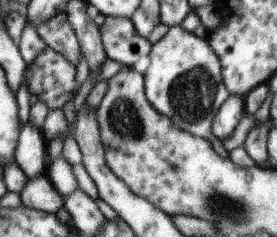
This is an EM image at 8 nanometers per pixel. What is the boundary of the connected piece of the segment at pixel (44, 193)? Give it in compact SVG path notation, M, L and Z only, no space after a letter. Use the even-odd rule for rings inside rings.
M46 173L29 179L21 197L24 205L34 209L54 211L65 206L65 197Z

